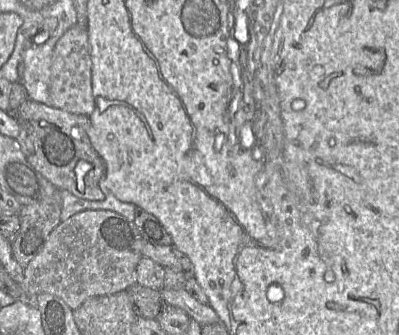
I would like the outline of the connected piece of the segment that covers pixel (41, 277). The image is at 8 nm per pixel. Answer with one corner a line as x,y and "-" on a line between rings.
85,210
60,222
50,233
42,250
24,267
23,289
26,297
41,293
55,295
72,310
95,296
112,295
138,283
137,265
143,257
142,238
134,222
111,210

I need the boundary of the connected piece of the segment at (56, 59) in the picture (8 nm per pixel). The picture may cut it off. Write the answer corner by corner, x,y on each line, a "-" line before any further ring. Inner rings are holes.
76,24
57,41
51,58
49,96
54,108
88,117
93,113
95,100
92,93
92,62
88,27

